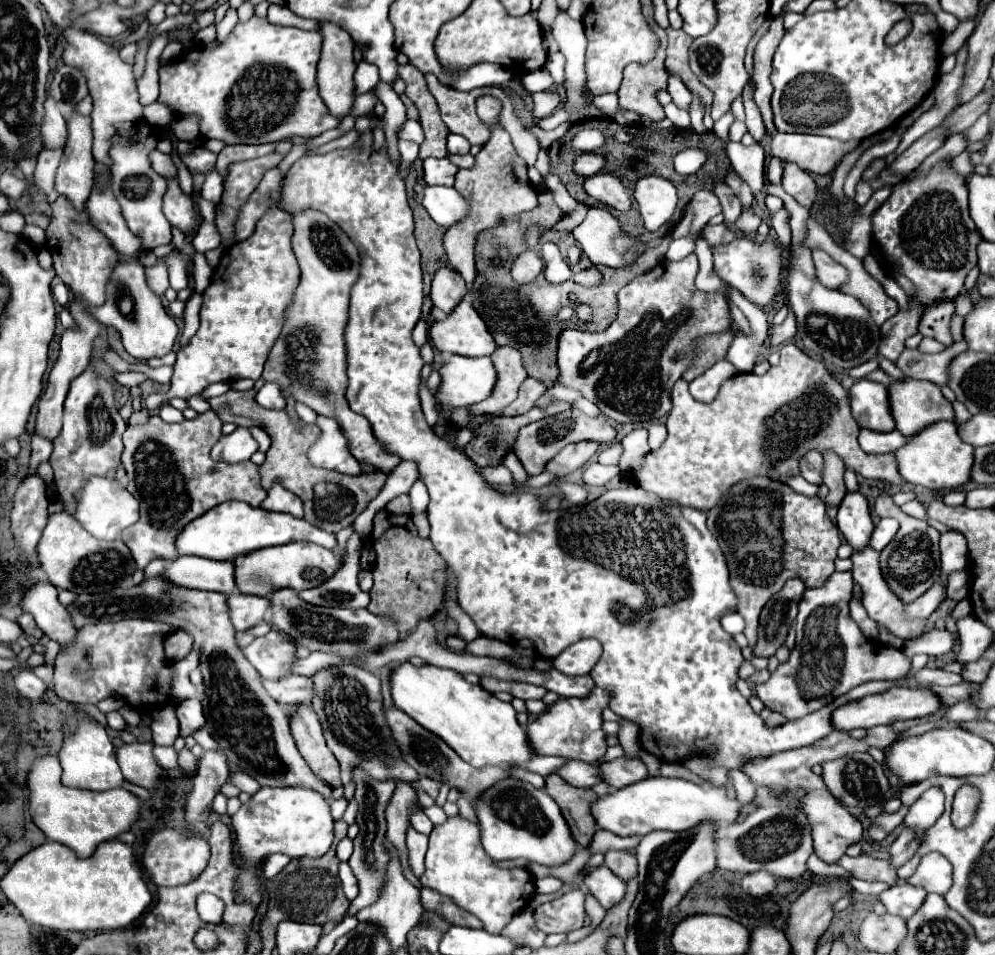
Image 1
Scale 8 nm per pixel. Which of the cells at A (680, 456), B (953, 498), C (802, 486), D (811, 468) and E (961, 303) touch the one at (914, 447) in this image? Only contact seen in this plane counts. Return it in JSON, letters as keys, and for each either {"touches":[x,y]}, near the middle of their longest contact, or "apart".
{"A":{"touches":[898,469]},"B":{"touches":[951,489]},"C":"apart","D":"apart","E":"apart"}

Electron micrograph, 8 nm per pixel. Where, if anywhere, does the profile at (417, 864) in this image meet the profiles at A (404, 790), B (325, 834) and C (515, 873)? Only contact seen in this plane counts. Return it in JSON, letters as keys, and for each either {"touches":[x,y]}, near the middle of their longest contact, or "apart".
{"A":{"touches":[407,855]},"B":"apart","C":{"touches":[424,856]}}

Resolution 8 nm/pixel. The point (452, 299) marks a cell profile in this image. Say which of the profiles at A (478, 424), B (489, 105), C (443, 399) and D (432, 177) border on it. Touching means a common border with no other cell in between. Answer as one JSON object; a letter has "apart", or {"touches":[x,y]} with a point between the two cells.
{"A":"apart","B":{"touches":[460,274]},"C":"apart","D":"apart"}

